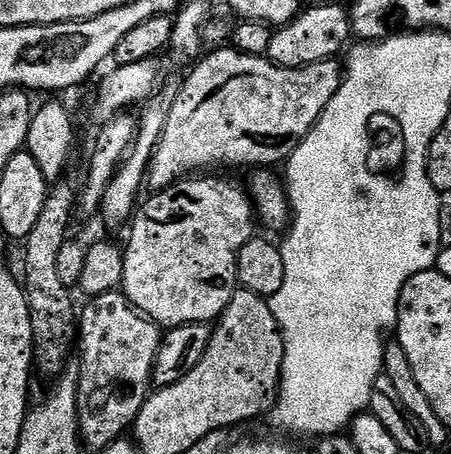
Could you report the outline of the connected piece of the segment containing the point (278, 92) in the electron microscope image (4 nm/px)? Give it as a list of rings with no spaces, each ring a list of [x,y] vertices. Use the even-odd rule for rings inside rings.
[[[231,46],[220,48],[217,52],[212,52],[203,57],[197,63],[197,68],[192,73],[183,77],[181,93],[172,109],[170,110],[170,118],[166,118],[166,130],[162,130],[160,141],[156,147],[156,153],[153,154],[151,162],[148,164],[147,187],[153,193],[163,192],[164,189],[172,187],[177,183],[178,178],[187,177],[189,174],[196,174],[199,168],[208,168],[211,164],[256,164],[252,166],[276,166],[272,164],[283,165],[292,152],[306,138],[306,134],[310,134],[312,127],[318,122],[318,118],[326,110],[326,106],[330,106],[330,98],[334,98],[334,94],[338,94],[340,82],[342,79],[342,64],[339,59],[323,60],[322,62],[314,62],[310,66],[302,66],[301,68],[283,68],[272,63],[271,60],[262,56],[247,56],[239,50]]]

